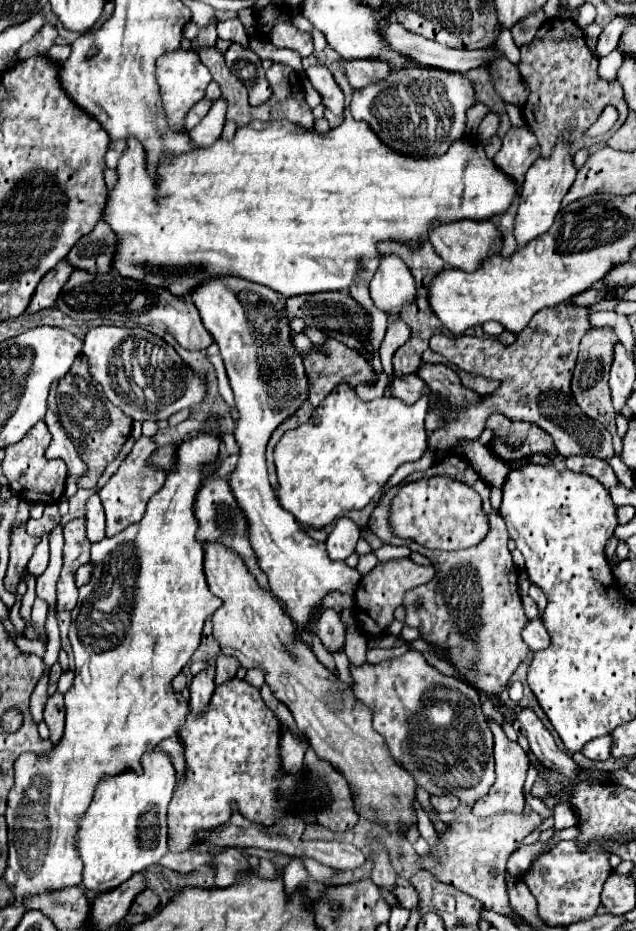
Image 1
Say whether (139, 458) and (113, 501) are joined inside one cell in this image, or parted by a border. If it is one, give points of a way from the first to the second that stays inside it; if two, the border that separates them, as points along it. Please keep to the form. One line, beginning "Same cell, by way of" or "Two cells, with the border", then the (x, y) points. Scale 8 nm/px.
Same cell, by way of (131, 473), (113, 485)

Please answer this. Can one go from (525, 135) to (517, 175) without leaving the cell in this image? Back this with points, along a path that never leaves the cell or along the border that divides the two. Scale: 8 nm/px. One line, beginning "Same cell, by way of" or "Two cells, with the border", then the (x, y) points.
Same cell, by way of (519, 155)

